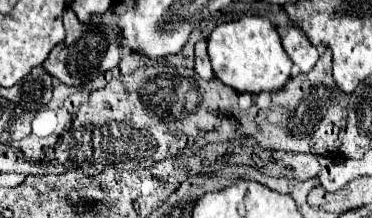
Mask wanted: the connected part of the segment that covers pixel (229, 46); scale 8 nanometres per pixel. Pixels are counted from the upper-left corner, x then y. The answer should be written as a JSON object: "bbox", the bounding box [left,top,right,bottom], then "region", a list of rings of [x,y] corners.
{"bbox":[207,16,293,92],"region":[[[241,16],[239,20],[219,24],[207,38],[207,54],[215,78],[237,92],[275,92],[281,90],[281,86],[285,86],[285,82],[291,78],[293,62],[283,50],[275,26],[263,16]]]}

